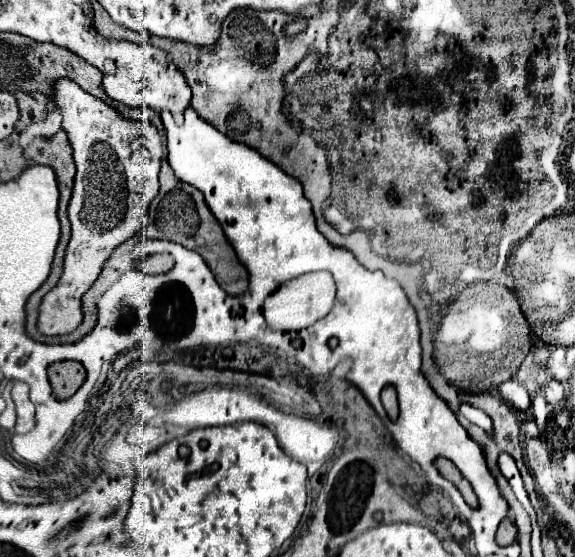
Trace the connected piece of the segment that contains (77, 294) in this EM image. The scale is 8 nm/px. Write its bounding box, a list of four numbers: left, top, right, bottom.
[38,78,166,336]

